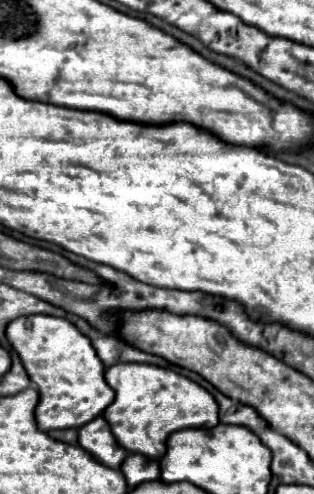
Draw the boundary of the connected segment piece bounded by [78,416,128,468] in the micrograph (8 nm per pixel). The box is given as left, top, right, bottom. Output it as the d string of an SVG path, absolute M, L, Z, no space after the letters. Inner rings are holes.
M102 416L90 420L88 424L84 424L84 428L78 430L78 444L90 456L94 456L96 460L100 460L110 468L120 468L124 456L128 454L124 448L120 448L120 444L116 442L116 438L108 428L108 422Z

